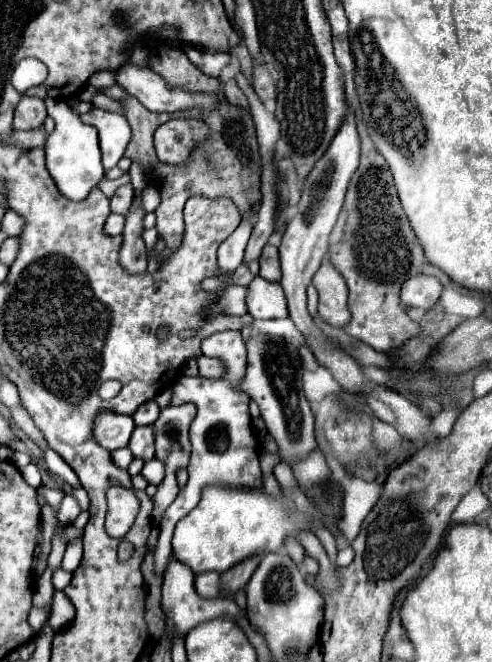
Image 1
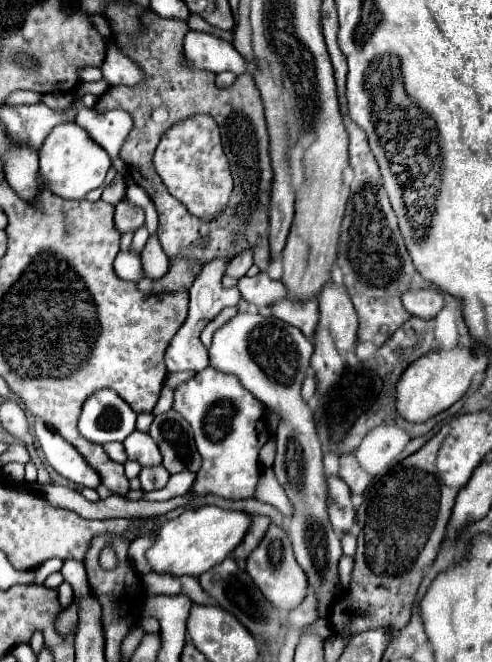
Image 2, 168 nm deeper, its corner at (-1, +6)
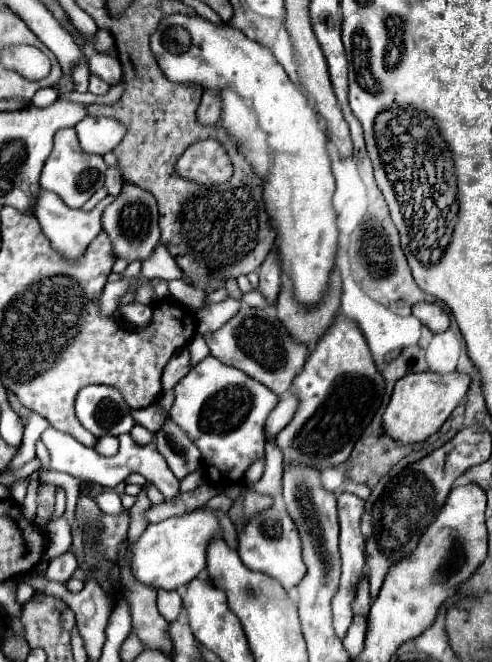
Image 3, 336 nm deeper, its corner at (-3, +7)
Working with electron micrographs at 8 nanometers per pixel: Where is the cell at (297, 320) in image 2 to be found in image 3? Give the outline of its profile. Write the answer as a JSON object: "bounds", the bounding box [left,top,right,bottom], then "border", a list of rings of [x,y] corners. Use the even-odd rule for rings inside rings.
{"bounds":[241,290,269,308],"border":[[[253,290],[253,292],[247,292],[247,294],[243,294],[241,302],[243,302],[243,304],[249,304],[249,306],[269,308],[269,306],[267,306],[267,302],[265,302],[265,298],[263,298],[263,294],[261,294],[259,290]]]}

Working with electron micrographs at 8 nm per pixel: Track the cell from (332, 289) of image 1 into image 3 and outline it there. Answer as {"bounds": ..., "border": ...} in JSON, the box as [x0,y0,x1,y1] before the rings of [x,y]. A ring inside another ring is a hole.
{"bounds":[275,314,385,470],"border":[[[337,314],[333,326],[327,330],[327,334],[317,342],[317,346],[309,354],[303,372],[293,380],[293,392],[299,398],[299,406],[293,420],[275,436],[275,444],[283,452],[283,464],[311,464],[311,468],[325,470],[347,462],[355,442],[373,420],[381,404],[383,390],[385,390],[385,380],[375,368],[373,356],[369,352],[369,346],[359,326],[353,320]]]}

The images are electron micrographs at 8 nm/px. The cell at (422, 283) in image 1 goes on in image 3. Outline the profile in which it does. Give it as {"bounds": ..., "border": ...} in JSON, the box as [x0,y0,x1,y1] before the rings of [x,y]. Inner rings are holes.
{"bounds":[413,302,449,334],"border":[[[419,302],[413,306],[413,316],[417,316],[433,334],[445,332],[449,328],[449,314],[437,304]]]}

